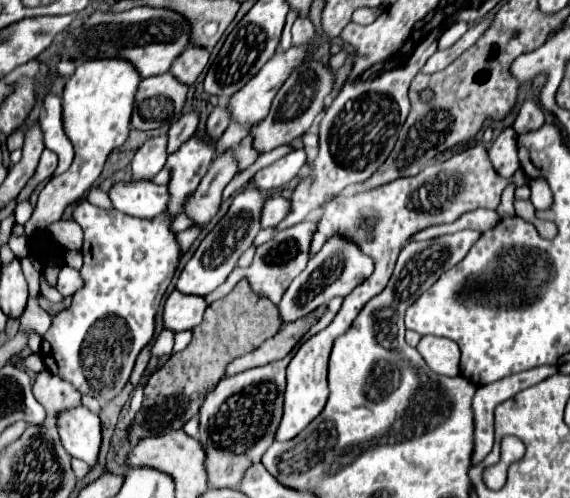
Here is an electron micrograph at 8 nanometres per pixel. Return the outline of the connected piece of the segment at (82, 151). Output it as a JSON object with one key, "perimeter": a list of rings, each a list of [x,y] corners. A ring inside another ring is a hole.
{"perimeter":[[[100,58],[86,60],[78,64],[72,78],[66,82],[62,98],[62,118],[64,132],[70,138],[76,158],[68,172],[54,176],[38,194],[38,202],[30,220],[24,224],[24,230],[46,230],[50,224],[62,220],[64,210],[70,204],[76,204],[92,188],[94,180],[100,176],[106,156],[122,146],[130,132],[130,118],[134,110],[134,98],[138,92],[142,76],[136,66],[124,58]]]}

